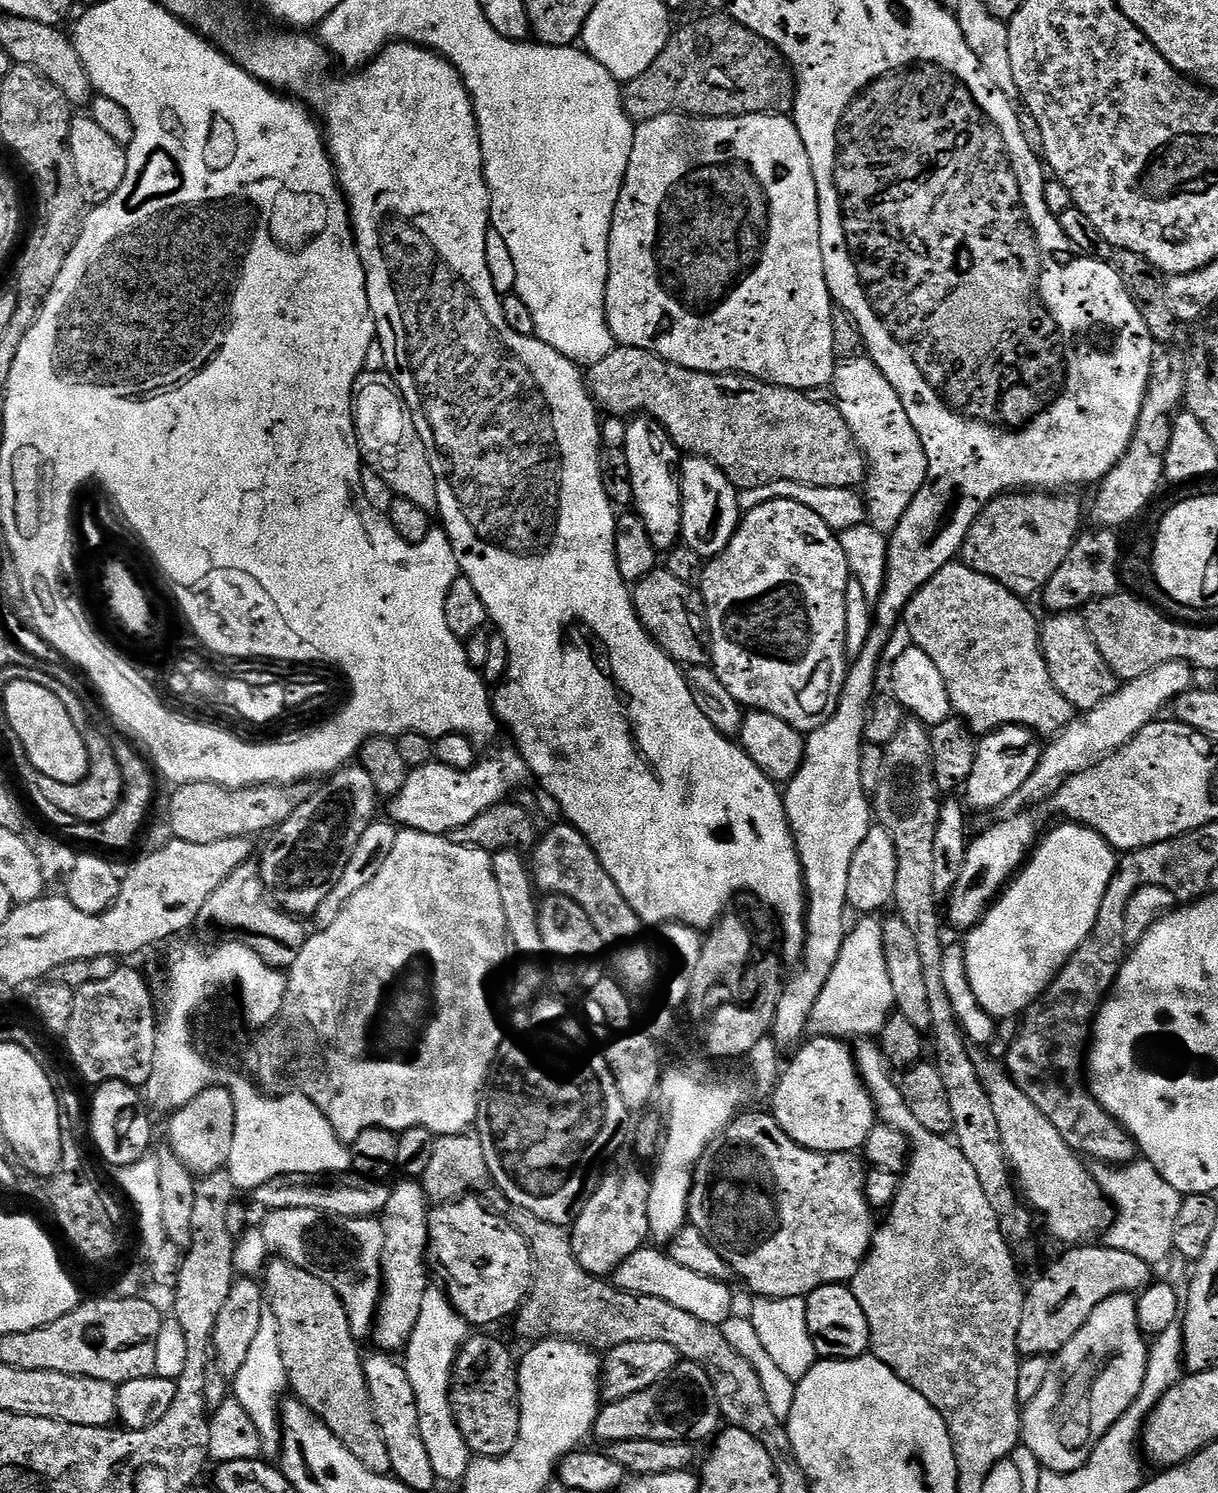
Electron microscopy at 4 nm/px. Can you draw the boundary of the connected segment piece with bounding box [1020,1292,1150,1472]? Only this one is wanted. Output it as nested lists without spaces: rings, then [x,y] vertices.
[[[1127,1292],[1106,1298],[1106,1302],[1086,1318],[1086,1326],[1082,1326],[1079,1337],[1066,1342],[1066,1346],[1056,1353],[1046,1374],[1046,1382],[1042,1382],[1042,1390],[1034,1394],[1031,1402],[1023,1405],[1020,1421],[1022,1444],[1034,1452],[1047,1471],[1073,1472],[1083,1466],[1096,1443],[1138,1398],[1146,1378],[1150,1344],[1140,1328],[1137,1301],[1135,1295]]]

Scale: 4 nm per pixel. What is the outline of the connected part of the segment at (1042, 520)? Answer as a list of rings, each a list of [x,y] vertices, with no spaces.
[[[1013,490],[995,496],[976,516],[964,539],[962,562],[978,574],[994,578],[1015,596],[1043,593],[1058,566],[1081,535],[1080,500],[1076,494],[1049,494],[1044,490]]]

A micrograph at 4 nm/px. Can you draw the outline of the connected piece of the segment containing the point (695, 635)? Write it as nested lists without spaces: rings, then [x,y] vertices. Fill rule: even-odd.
[[[657,568],[646,578],[633,585],[632,604],[639,620],[657,645],[669,657],[687,667],[703,663],[700,650],[700,632],[708,626],[708,611],[705,610],[704,596],[695,585],[679,581],[666,568]]]

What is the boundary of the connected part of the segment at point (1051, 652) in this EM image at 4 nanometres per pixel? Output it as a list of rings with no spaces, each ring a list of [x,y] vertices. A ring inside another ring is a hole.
[[[1062,612],[1052,614],[1047,617],[1048,621],[1043,621],[1040,629],[1040,648],[1044,651],[1044,661],[1050,670],[1050,676],[1058,691],[1066,698],[1066,702],[1072,704],[1073,709],[1087,710],[1098,706],[1110,694],[1114,694],[1121,686],[1121,679],[1110,670],[1106,658],[1102,658],[1102,650],[1094,642],[1094,634],[1090,634],[1088,623],[1084,621],[1083,615]]]

